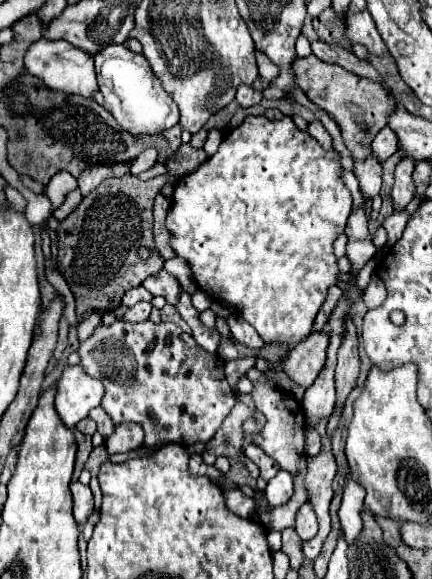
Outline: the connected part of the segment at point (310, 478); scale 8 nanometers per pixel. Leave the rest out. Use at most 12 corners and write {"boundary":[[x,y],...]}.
{"boundary":[[328,417],[316,425],[318,455],[306,459],[304,489],[319,531],[304,543],[316,559],[331,531],[330,504],[336,461],[326,433]]}

